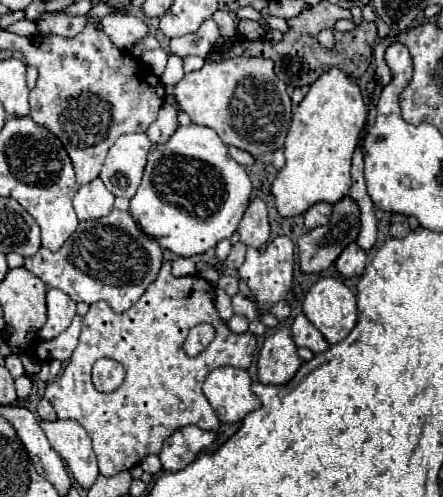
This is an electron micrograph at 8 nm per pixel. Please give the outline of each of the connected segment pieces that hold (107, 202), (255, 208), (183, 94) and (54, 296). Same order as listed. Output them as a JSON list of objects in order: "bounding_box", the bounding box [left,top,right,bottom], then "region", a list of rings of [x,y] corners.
[{"bounding_box":[74,178,114,220],"region":[[[94,178],[90,184],[80,186],[74,196],[74,210],[80,220],[98,220],[112,212],[114,196],[106,190],[100,178]]]},{"bounding_box":[238,198,270,248],"region":[[[252,198],[240,224],[238,224],[240,240],[246,246],[260,248],[270,240],[270,226],[268,226],[268,212],[262,198]]]},{"bounding_box":[166,56,292,158],"region":[[[234,56],[222,62],[206,60],[200,70],[184,74],[184,78],[174,88],[166,88],[166,92],[176,96],[180,108],[194,124],[212,128],[226,146],[246,150],[254,158],[284,148],[292,120],[292,100],[286,82],[278,80],[272,60],[246,56]]]},{"bounding_box":[40,288,76,340],"region":[[[50,288],[46,294],[46,304],[48,304],[48,320],[42,326],[40,336],[50,340],[70,326],[72,318],[76,316],[76,302],[62,290]]]}]

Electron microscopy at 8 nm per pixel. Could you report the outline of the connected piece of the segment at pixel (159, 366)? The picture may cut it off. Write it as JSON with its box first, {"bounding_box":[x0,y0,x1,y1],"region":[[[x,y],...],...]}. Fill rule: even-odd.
{"bounding_box":[44,260,256,476],"region":[[[172,260],[164,262],[140,300],[122,314],[116,314],[104,300],[92,304],[84,316],[80,342],[72,352],[70,364],[56,380],[48,382],[44,392],[58,418],[78,420],[86,428],[102,476],[130,470],[144,456],[160,454],[162,442],[182,426],[194,424],[216,432],[220,422],[202,394],[208,372],[218,366],[248,368],[252,364],[256,336],[252,332],[230,332],[214,306],[214,286],[198,274],[172,276],[170,268]],[[206,320],[216,320],[216,338],[200,356],[190,358],[182,350],[184,338],[190,328]],[[98,358],[112,358],[126,370],[124,384],[110,394],[98,392],[90,380],[92,364]]]}

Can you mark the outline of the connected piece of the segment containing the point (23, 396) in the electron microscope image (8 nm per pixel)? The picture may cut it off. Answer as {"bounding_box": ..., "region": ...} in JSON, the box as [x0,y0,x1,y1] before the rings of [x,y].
{"bounding_box":[14,376,32,400],"region":[[[20,376],[14,380],[14,388],[18,394],[18,400],[28,400],[28,394],[32,392],[32,382],[26,376]]]}

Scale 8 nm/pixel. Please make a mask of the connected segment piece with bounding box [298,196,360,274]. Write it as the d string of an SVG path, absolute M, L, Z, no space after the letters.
M344 196L340 202L334 204L328 224L318 226L318 228L306 232L304 236L300 236L298 250L300 250L302 272L314 274L314 272L326 270L330 264L334 264L334 260L340 256L340 252L358 238L358 232L360 232L360 208L358 208L358 204L354 204L354 200L350 196Z

